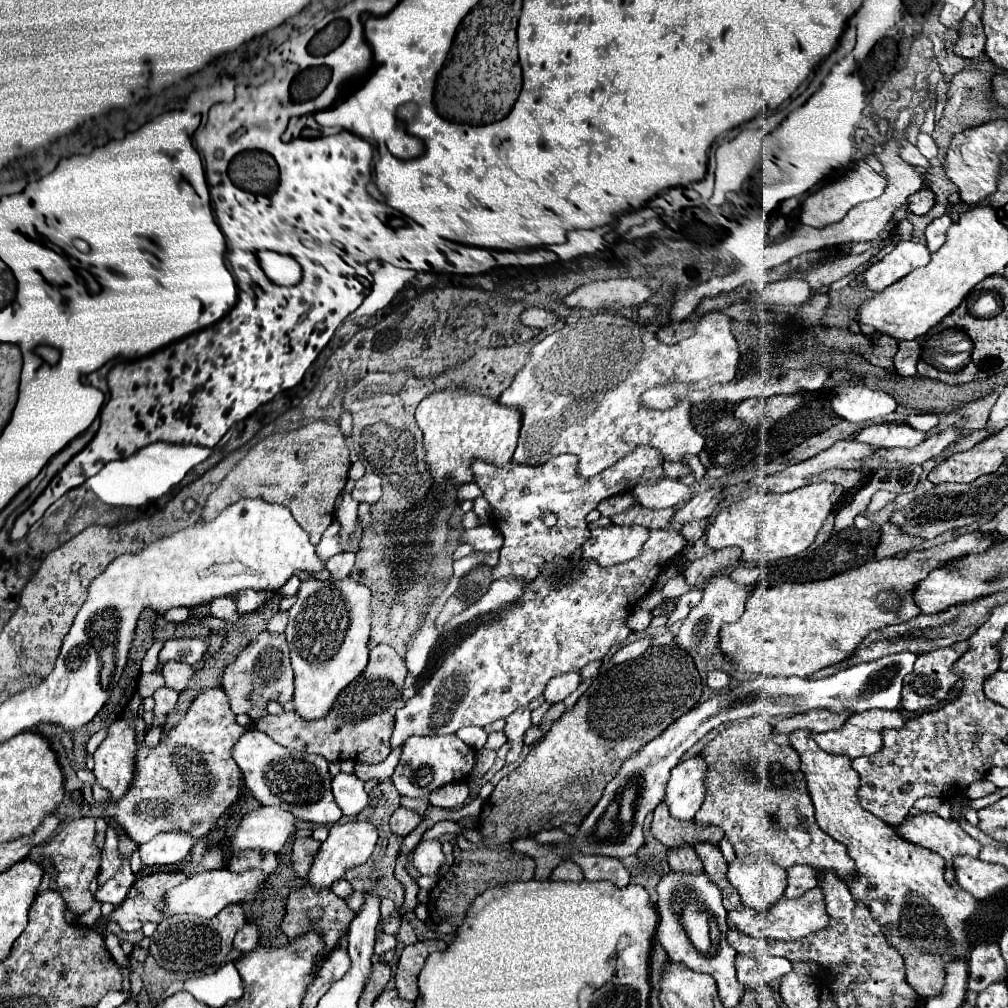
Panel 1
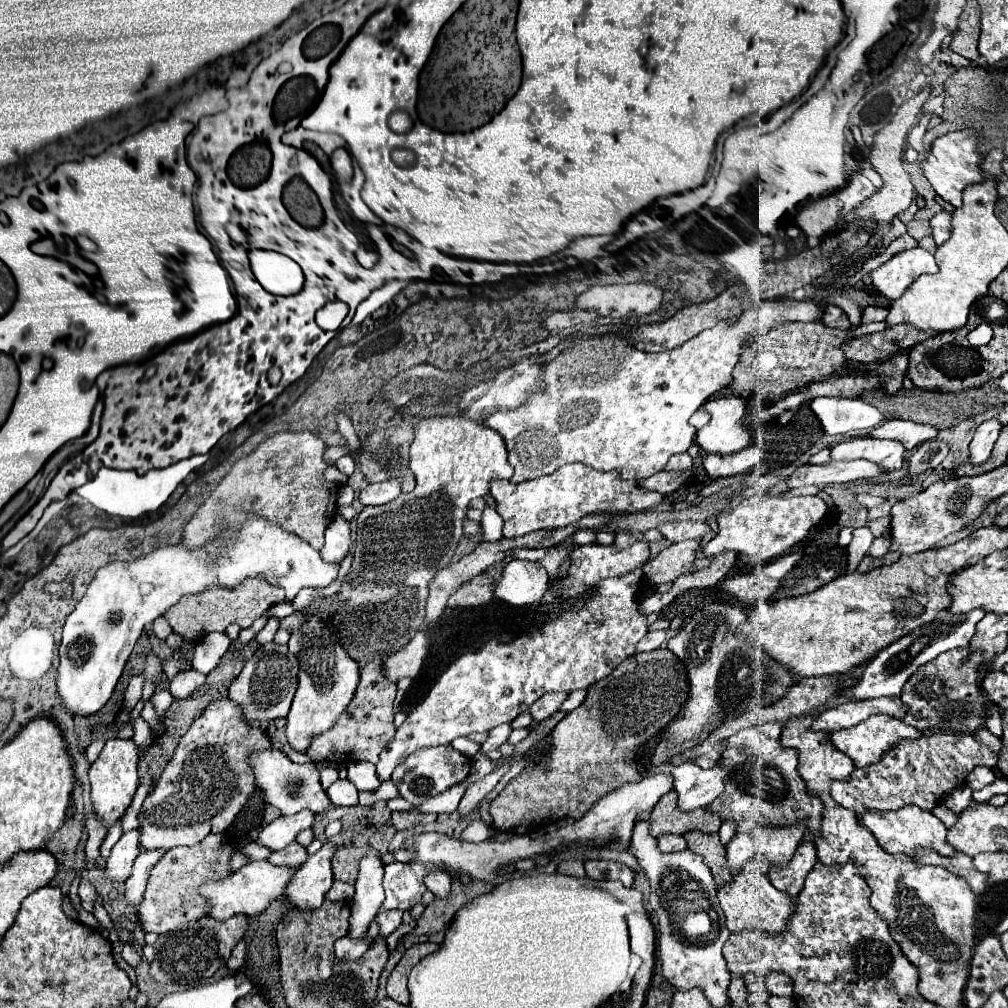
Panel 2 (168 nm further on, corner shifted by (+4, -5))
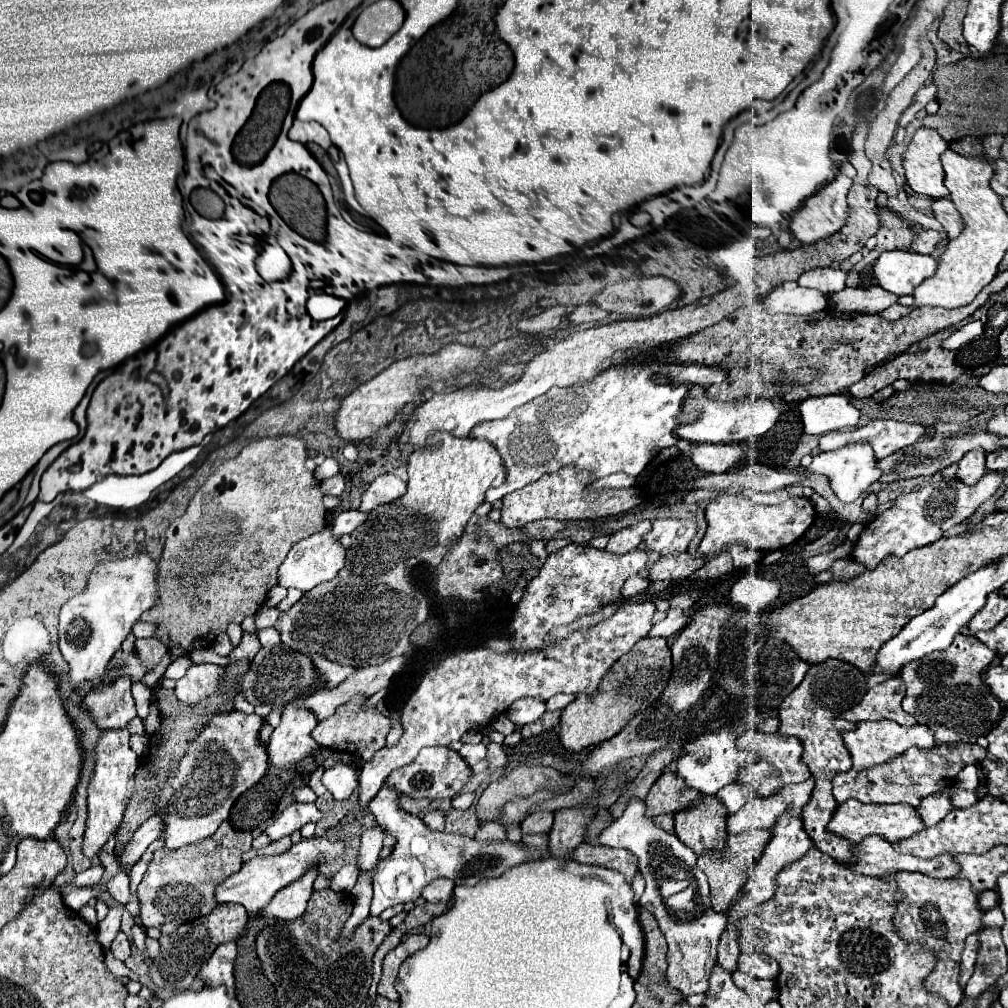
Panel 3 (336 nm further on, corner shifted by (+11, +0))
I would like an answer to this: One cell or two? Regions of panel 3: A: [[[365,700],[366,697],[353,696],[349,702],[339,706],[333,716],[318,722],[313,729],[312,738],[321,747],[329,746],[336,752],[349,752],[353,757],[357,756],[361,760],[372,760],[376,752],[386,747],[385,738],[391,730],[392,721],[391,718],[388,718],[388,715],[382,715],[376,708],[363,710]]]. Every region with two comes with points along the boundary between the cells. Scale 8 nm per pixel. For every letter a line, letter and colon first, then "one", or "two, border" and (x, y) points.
A: one

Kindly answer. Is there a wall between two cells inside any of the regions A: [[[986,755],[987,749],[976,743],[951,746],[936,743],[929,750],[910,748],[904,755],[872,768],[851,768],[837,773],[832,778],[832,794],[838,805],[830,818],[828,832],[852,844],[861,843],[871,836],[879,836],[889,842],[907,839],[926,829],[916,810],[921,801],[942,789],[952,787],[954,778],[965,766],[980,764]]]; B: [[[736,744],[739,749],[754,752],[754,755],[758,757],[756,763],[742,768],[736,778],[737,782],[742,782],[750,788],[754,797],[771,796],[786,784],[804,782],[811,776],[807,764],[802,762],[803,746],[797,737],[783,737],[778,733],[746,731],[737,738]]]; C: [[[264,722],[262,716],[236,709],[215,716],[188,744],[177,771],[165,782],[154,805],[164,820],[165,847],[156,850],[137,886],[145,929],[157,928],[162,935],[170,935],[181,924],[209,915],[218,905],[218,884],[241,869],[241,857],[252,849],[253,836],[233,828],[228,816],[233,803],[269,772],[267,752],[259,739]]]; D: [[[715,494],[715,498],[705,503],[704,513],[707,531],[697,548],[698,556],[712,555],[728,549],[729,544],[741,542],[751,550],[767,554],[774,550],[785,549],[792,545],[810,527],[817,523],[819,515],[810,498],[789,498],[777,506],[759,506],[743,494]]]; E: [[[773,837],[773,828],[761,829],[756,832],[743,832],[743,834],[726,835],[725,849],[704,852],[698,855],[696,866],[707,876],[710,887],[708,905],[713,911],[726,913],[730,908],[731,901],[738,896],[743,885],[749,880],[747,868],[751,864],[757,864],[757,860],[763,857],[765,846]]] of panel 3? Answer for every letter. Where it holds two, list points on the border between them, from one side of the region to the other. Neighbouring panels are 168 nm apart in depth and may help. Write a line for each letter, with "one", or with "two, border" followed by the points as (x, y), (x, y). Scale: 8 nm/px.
A: two, border (838, 803), (854, 797), (867, 804), (899, 802), (911, 805), (915, 809)
B: one
C: two, border (227, 821), (224, 820), (210, 835), (194, 843), (186, 843), (176, 848), (165, 847)
D: one
E: one

